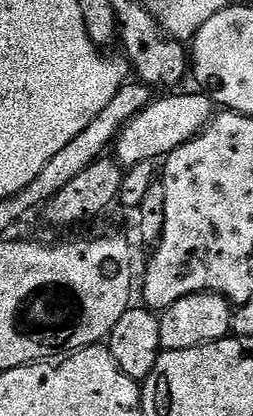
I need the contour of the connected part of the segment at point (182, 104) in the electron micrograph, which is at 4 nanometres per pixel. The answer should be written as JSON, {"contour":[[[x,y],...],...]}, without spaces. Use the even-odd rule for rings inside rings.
{"contour":[[[172,92],[169,98],[160,98],[157,97],[153,102],[146,107],[142,112],[138,112],[138,116],[134,116],[128,121],[125,126],[120,129],[120,135],[115,138],[114,141],[114,157],[117,162],[120,163],[121,167],[127,168],[129,166],[133,166],[134,164],[138,164],[139,162],[156,162],[157,160],[163,160],[168,157],[169,154],[173,154],[174,151],[179,148],[182,144],[186,144],[195,134],[199,134],[201,130],[204,129],[205,126],[208,125],[209,122],[212,121],[214,117],[214,103],[211,98],[208,97],[207,94],[203,92],[195,92],[196,94],[176,94],[180,92]]]}

